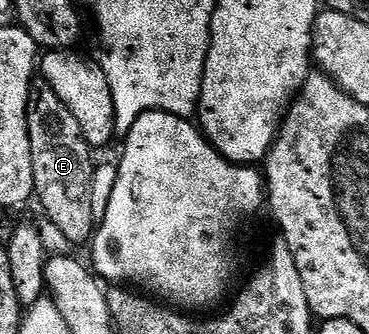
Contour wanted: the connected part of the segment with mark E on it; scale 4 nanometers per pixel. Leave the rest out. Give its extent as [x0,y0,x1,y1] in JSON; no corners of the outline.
[27,85,97,244]

